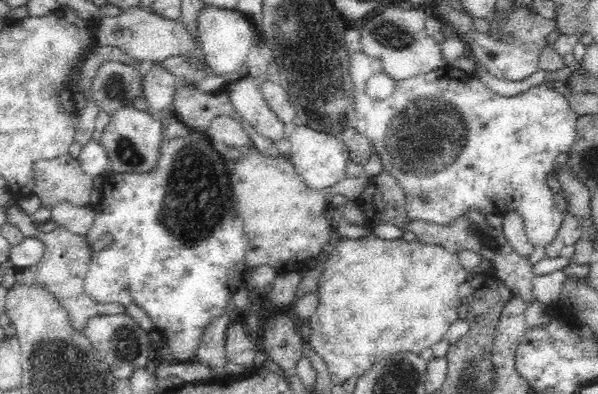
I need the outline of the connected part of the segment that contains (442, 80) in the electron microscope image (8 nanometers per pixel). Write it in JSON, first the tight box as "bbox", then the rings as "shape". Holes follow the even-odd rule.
{"bbox":[349,51,579,247],"shape":[[[361,51],[349,55],[349,67],[355,89],[355,131],[373,143],[375,153],[383,163],[383,171],[389,173],[405,191],[409,219],[433,225],[453,225],[455,219],[469,211],[501,217],[507,211],[517,211],[523,219],[527,239],[535,247],[549,247],[555,241],[565,213],[555,209],[555,193],[549,189],[547,181],[557,157],[569,153],[577,141],[579,121],[565,97],[545,87],[545,83],[515,97],[501,97],[477,77],[453,67],[443,67],[397,81],[389,99],[373,101],[367,97],[365,85],[371,75],[383,71],[381,63]],[[423,197],[431,199],[429,205],[421,203]]]}

